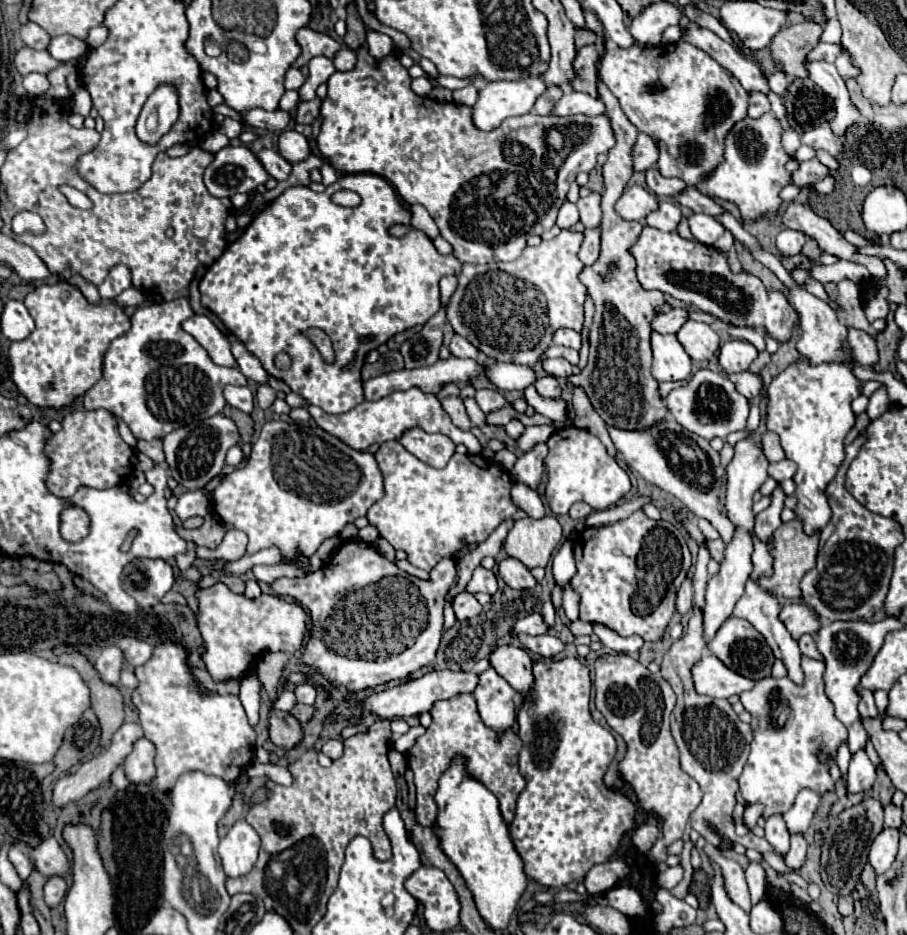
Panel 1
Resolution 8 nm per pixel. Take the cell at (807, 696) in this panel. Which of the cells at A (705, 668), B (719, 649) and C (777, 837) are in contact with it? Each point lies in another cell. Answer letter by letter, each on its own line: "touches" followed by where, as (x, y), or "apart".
A: touches (748, 690)
B: touches (762, 678)
C: touches (773, 815)

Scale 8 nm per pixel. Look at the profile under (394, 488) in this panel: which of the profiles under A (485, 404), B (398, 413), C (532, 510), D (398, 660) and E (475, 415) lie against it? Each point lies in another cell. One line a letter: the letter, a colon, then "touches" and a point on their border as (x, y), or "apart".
A: apart
B: touches (389, 440)
C: touches (511, 499)
D: touches (438, 562)
E: apart

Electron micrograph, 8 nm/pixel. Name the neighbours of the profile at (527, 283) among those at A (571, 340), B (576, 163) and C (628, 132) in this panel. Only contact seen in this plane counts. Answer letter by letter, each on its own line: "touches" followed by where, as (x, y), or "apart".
A: touches (563, 327)
B: touches (496, 261)
C: touches (582, 282)

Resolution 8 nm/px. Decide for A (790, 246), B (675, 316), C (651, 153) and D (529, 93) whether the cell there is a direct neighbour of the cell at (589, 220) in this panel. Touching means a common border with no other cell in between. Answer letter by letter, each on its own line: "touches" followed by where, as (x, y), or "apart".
A: apart
B: apart
C: apart
D: apart

